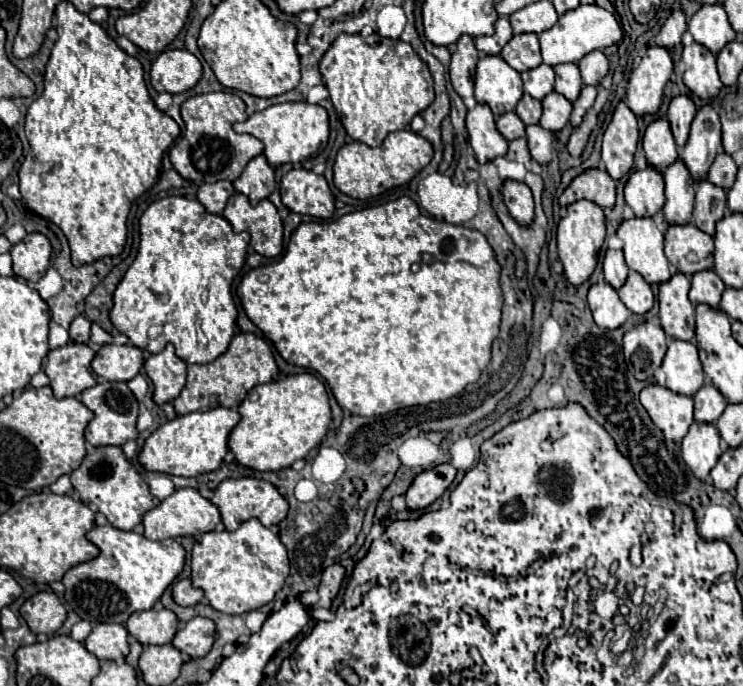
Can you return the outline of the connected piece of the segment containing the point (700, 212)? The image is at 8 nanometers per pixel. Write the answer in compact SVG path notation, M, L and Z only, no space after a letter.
M701 181L697 185L695 211L693 211L695 227L713 237L717 221L721 221L721 217L725 215L725 207L727 207L725 191L709 181Z

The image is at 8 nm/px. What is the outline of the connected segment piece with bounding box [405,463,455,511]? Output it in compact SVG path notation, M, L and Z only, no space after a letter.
M447 463L437 465L431 471L419 473L405 495L407 509L415 511L429 507L435 499L439 499L445 493L445 489L453 483L453 479L455 479L455 469Z

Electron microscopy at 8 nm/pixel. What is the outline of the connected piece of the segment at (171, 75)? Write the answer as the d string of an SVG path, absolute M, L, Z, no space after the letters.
M165 49L151 65L151 85L163 93L183 93L203 75L201 61L185 49Z

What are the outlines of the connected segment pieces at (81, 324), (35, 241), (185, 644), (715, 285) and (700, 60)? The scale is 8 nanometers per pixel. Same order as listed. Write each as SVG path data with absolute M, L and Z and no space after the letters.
M79 315L69 327L69 335L71 335L71 341L75 341L75 343L87 343L89 335L91 335L91 321L87 317Z
M29 233L23 241L13 245L13 273L29 283L37 283L45 275L51 261L51 243L43 233Z
M193 617L183 629L177 631L177 635L173 637L173 645L181 653L187 653L191 659L197 659L211 651L215 635L215 623L211 619Z
M701 271L691 277L689 299L693 305L709 305L717 309L723 291L725 291L725 285L715 271Z
M693 43L683 49L681 59L687 67L683 73L683 83L691 89L691 93L703 101L715 99L723 87L715 67L715 55L705 47Z

